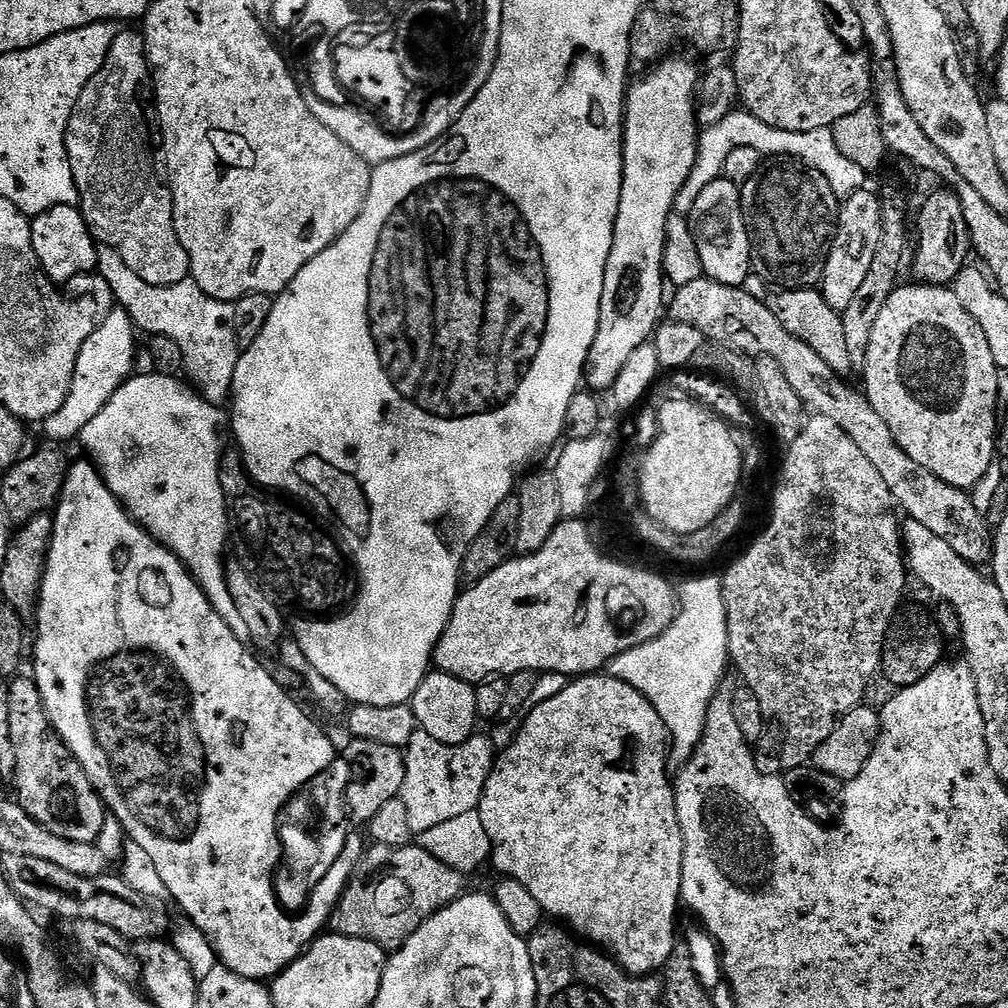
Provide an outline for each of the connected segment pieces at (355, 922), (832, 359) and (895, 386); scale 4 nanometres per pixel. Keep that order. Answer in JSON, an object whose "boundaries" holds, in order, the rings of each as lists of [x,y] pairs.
{"boundaries":[[[[419,846],[369,847],[332,912],[331,931],[369,940],[385,950],[401,948],[430,917],[465,895],[464,880],[465,873],[438,862]]],[[[790,288],[787,290],[776,290],[767,297],[766,303],[769,310],[794,334],[794,338],[802,338],[830,370],[834,370],[842,377],[849,375],[848,371],[854,368],[850,358],[850,350],[846,347],[846,334],[842,327],[842,315],[830,308],[823,294],[816,288]]],[[[911,282],[897,286],[886,298],[886,306],[878,313],[878,322],[870,334],[870,346],[864,355],[862,391],[870,406],[878,410],[882,422],[890,426],[894,442],[930,474],[938,474],[942,482],[955,488],[971,490],[982,474],[997,459],[999,371],[990,354],[990,342],[982,334],[982,326],[974,322],[966,306],[958,302],[958,294],[948,286]]]]}

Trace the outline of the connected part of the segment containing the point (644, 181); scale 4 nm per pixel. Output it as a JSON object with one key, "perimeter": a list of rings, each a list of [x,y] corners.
{"perimeter":[[[677,54],[669,55],[667,58],[659,61],[655,66],[649,67],[648,72],[636,85],[633,83],[627,89],[626,99],[624,102],[624,177],[622,178],[622,198],[618,202],[618,218],[614,226],[614,242],[610,246],[610,258],[606,262],[606,274],[604,275],[604,285],[602,286],[602,302],[600,303],[600,317],[598,318],[598,330],[594,334],[594,342],[590,346],[588,363],[586,365],[586,384],[593,393],[607,393],[614,386],[618,374],[622,372],[622,366],[626,366],[630,354],[638,350],[638,346],[649,343],[652,333],[656,331],[661,323],[662,315],[660,311],[665,311],[666,296],[664,300],[664,288],[666,281],[664,279],[664,243],[666,242],[666,222],[669,216],[673,215],[676,198],[686,178],[690,176],[690,170],[694,168],[696,161],[696,145],[698,143],[698,89],[702,83],[701,69],[696,69],[688,60],[683,60]]]}

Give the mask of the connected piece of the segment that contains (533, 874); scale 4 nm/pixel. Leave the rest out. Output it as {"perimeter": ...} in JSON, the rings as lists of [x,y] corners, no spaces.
{"perimeter":[[[585,674],[573,679],[565,683],[560,692],[554,694],[554,698],[546,698],[546,702],[535,705],[531,711],[520,733],[513,738],[512,745],[505,752],[501,751],[493,763],[480,799],[478,811],[482,826],[486,826],[486,834],[490,834],[492,843],[491,867],[496,867],[501,877],[522,882],[522,886],[534,894],[534,899],[545,914],[563,922],[577,937],[599,946],[625,972],[632,976],[659,973],[678,946],[676,911],[682,908],[680,887],[684,857],[684,839],[676,813],[676,793],[668,771],[670,737],[666,726],[662,718],[658,718],[658,710],[654,710],[654,706],[650,706],[648,699],[634,690],[634,686],[607,674]]]}

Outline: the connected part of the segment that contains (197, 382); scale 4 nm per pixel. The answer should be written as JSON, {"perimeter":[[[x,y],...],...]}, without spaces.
{"perimeter":[[[104,248],[99,253],[98,275],[106,278],[113,301],[124,308],[141,333],[174,338],[174,342],[178,342],[184,359],[183,371],[186,376],[188,372],[191,387],[206,402],[220,406],[231,397],[234,370],[242,349],[236,342],[234,310],[229,301],[210,298],[191,278],[174,286],[150,286],[150,282],[142,282],[112,248]]]}

